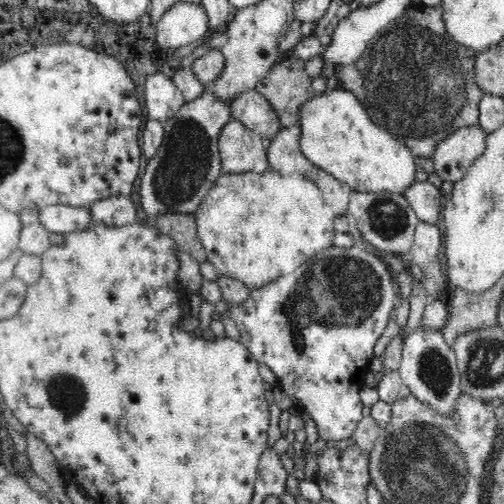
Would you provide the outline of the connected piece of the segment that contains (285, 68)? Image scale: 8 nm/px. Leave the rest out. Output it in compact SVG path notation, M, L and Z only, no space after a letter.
M296 57L276 63L255 89L267 98L282 128L298 125L299 106L314 96L305 61Z

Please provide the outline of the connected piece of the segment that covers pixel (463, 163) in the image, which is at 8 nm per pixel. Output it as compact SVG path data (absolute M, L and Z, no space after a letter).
M476 125L456 130L456 134L438 141L431 154L435 173L442 181L458 182L473 160L483 153L486 138L488 135Z

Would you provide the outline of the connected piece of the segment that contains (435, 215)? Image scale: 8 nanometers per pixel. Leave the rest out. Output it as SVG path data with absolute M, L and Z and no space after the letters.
M420 178L406 190L405 197L420 221L428 224L441 224L441 210L445 203L441 189Z

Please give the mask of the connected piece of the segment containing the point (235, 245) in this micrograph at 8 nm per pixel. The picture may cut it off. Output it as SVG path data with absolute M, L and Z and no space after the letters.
M272 168L263 173L221 173L212 185L211 189L204 195L203 201L200 203L198 210L194 213L197 237L200 239L201 245L205 248L207 254L207 264L215 269L220 275L226 275L243 282L248 288L263 287L266 283L272 282L275 278L286 276L288 273L296 270L301 262L308 262L320 250L324 250L333 245L333 236L335 234L334 214L333 210L326 204L323 199L321 190L306 177L295 173L284 175Z

